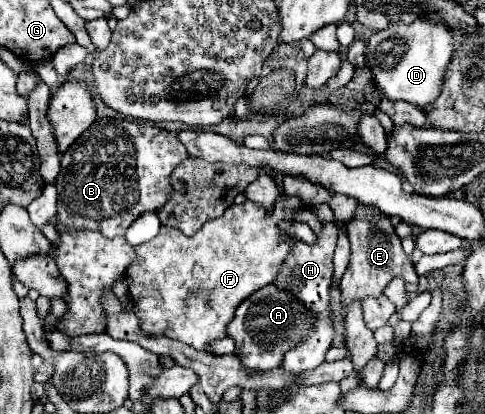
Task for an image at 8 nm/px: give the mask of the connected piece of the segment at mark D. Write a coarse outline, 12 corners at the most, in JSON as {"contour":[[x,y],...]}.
{"contour":[[418,18],[374,32],[366,60],[390,100],[438,98],[450,28]]}

